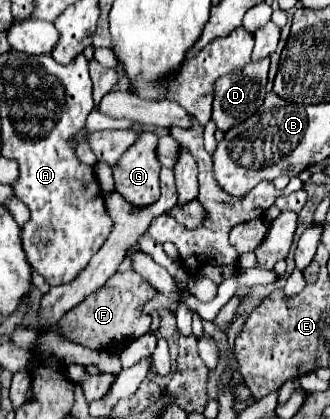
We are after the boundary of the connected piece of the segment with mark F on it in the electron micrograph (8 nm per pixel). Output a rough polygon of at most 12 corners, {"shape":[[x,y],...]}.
{"shape":[[133,269],[59,319],[73,343],[105,349],[149,331],[155,289]]}

